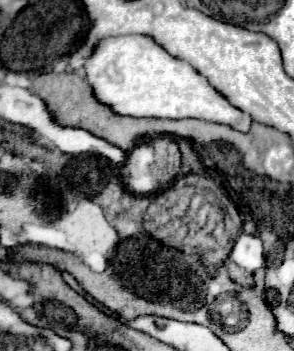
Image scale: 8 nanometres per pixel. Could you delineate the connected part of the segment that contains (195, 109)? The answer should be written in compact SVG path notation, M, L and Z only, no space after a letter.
M122 35L110 37L96 45L94 55L84 67L86 79L100 103L112 107L118 115L132 117L160 117L160 119L202 119L222 123L236 131L250 131L252 119L238 111L224 95L210 87L204 75L198 75L190 63L170 55L162 45L154 43L150 35Z

